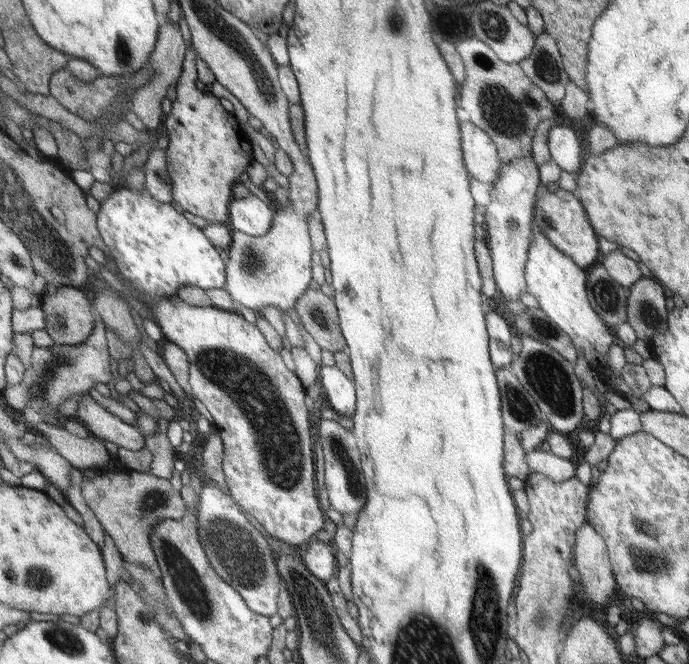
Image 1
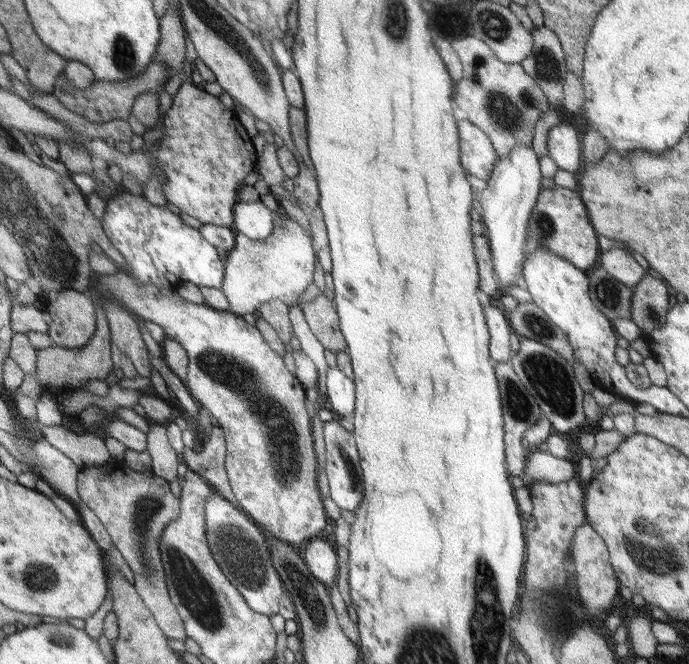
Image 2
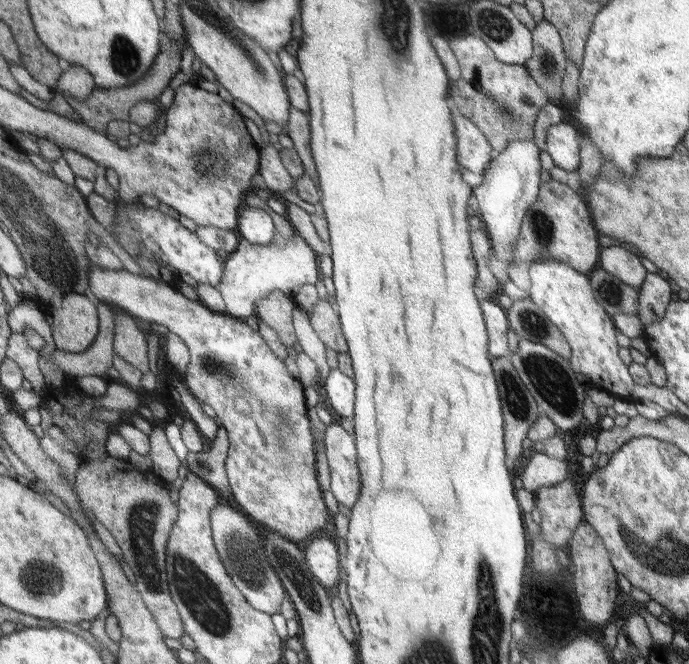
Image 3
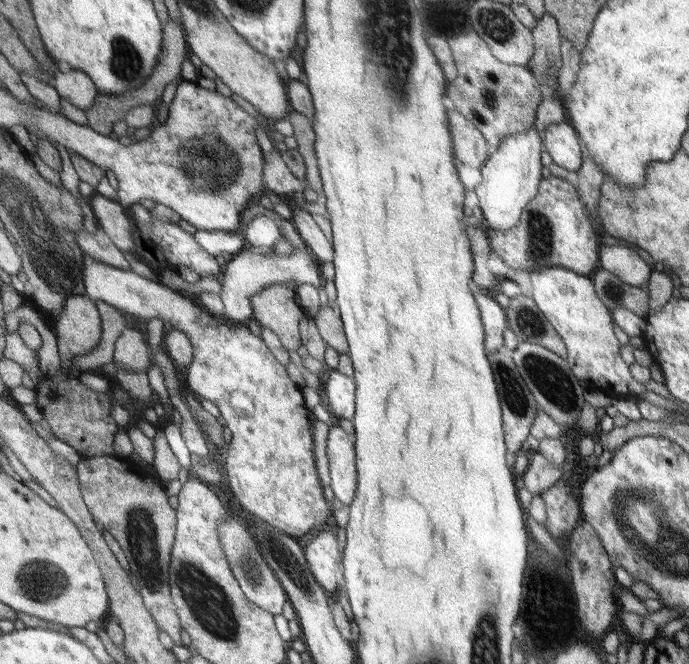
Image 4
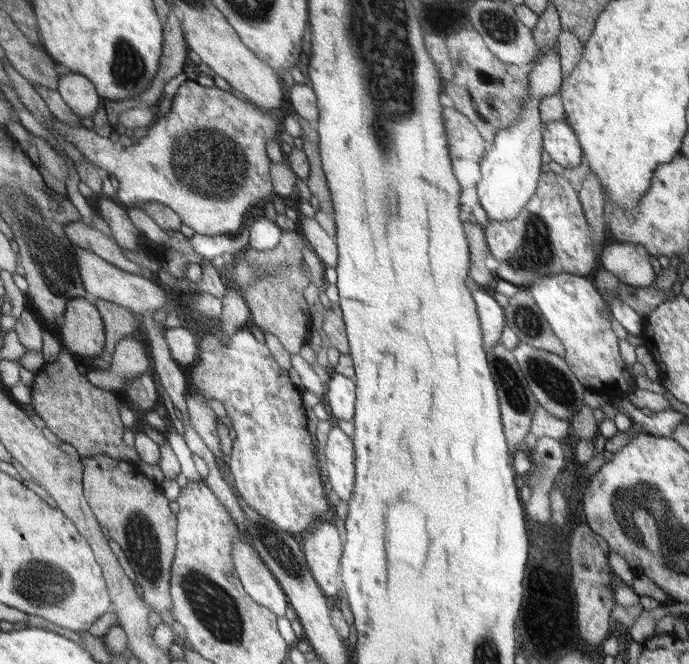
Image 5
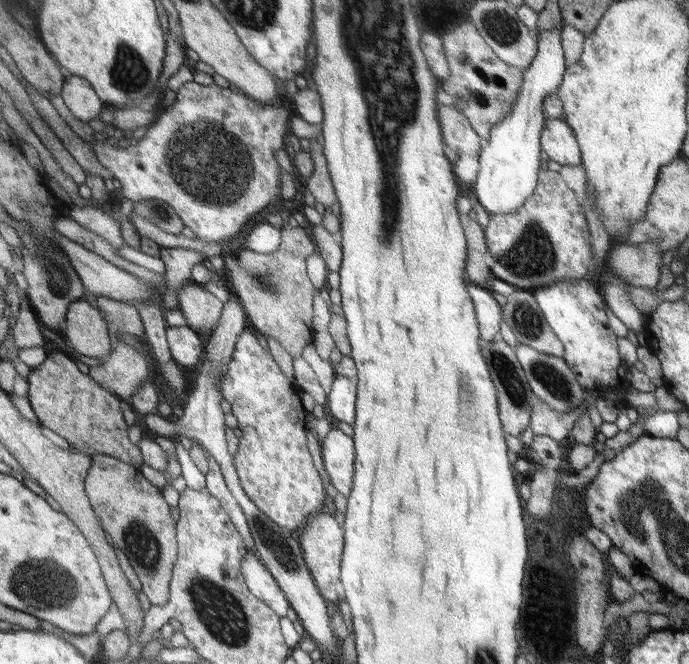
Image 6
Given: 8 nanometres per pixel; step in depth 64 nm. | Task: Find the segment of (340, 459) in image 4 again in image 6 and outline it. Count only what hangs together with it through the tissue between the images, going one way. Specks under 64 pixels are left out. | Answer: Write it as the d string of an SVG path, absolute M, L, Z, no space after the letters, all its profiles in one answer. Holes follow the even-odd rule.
M331 429L320 439L323 468L339 495L347 498L353 488L353 441L339 429Z

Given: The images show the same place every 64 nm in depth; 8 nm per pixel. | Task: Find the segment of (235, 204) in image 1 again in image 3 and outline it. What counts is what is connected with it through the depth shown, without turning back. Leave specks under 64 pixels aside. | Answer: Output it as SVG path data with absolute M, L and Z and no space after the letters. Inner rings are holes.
M241 206L235 232L251 244L267 244L272 240L275 231L271 217L265 211L256 207Z

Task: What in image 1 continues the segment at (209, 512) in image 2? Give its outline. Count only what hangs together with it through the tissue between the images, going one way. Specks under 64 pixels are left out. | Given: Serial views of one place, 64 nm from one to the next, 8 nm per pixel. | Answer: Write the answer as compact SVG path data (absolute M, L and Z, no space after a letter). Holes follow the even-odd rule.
M202 480L198 485L199 494L195 506L195 526L206 551L207 561L223 581L229 583L247 607L254 614L271 617L277 612L277 592L279 576L273 564L273 556L265 538L245 520L237 504L229 494L223 492L217 482Z

